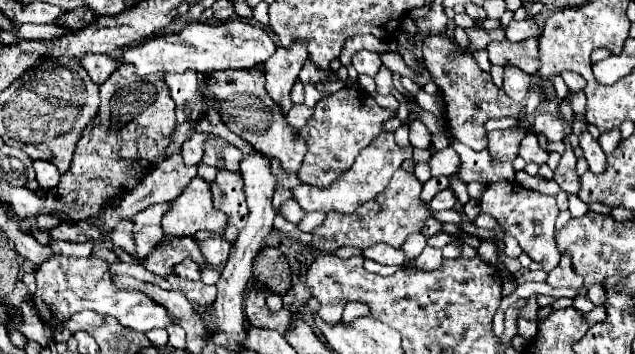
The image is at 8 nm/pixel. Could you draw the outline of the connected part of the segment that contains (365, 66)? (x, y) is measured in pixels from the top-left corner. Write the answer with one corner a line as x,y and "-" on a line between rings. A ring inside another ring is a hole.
360,50
352,56
352,66
356,68
358,74
368,74
368,76
376,76
382,62
380,62
380,56
376,52
368,52
368,50

